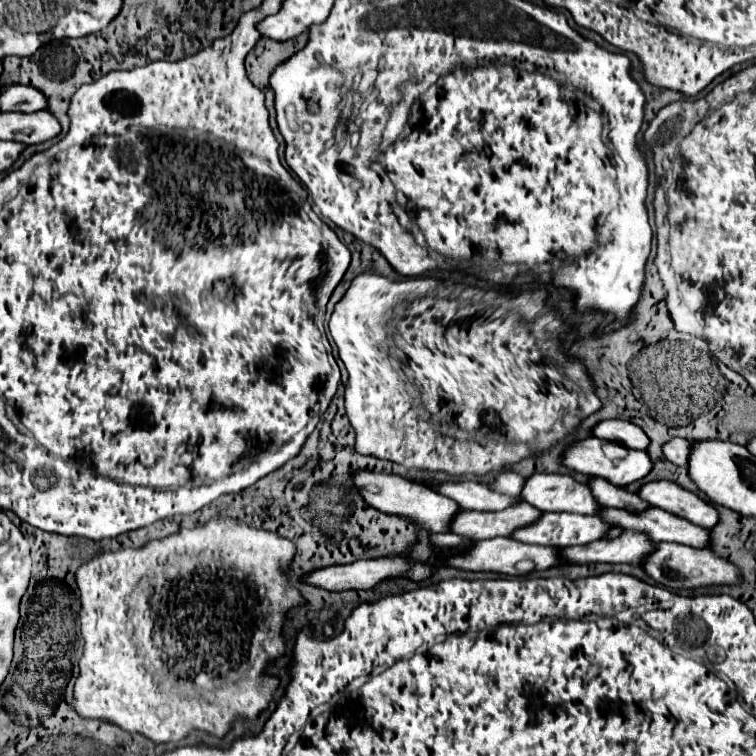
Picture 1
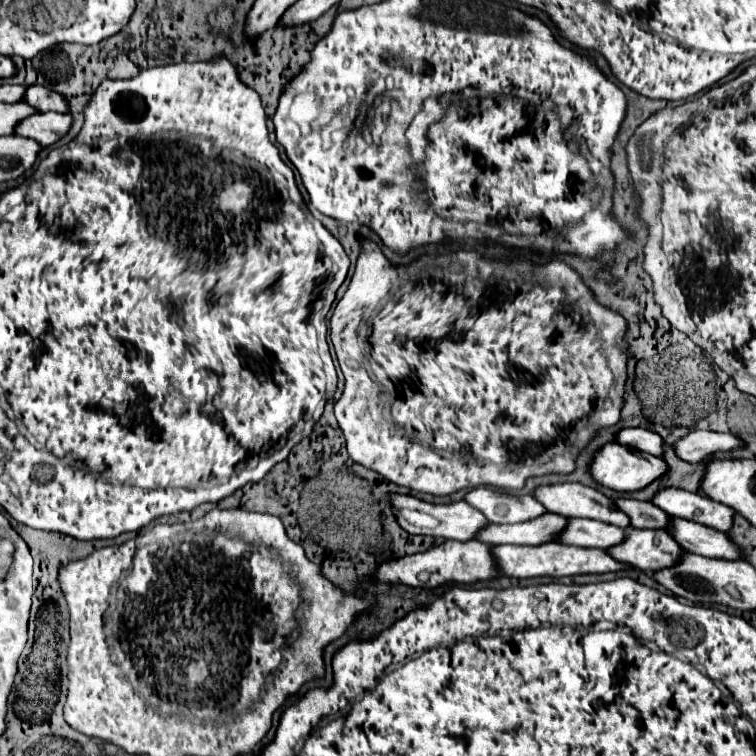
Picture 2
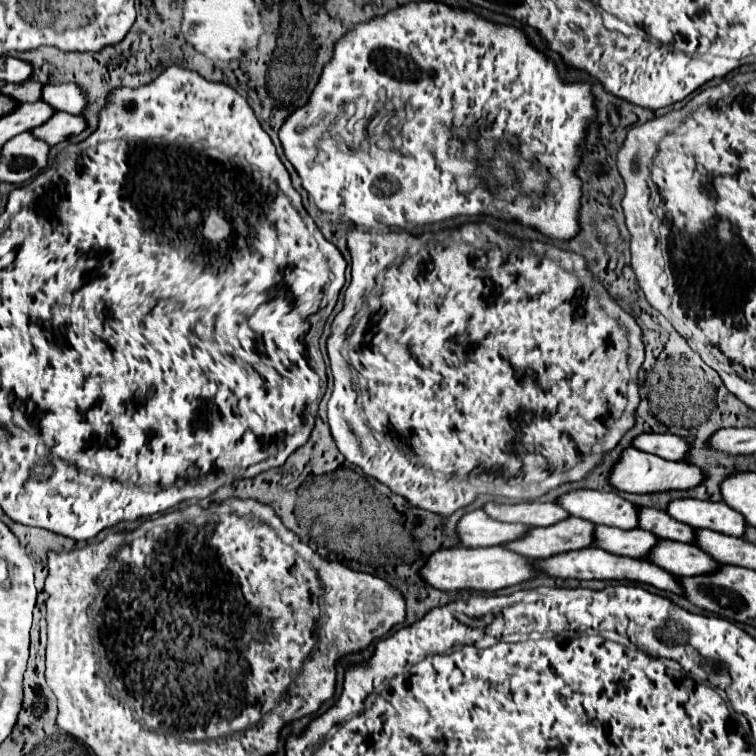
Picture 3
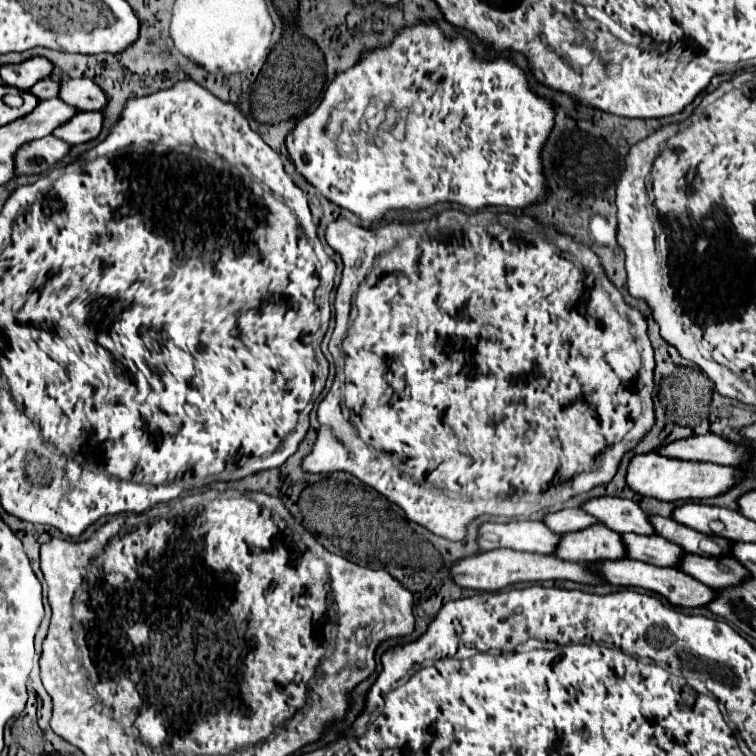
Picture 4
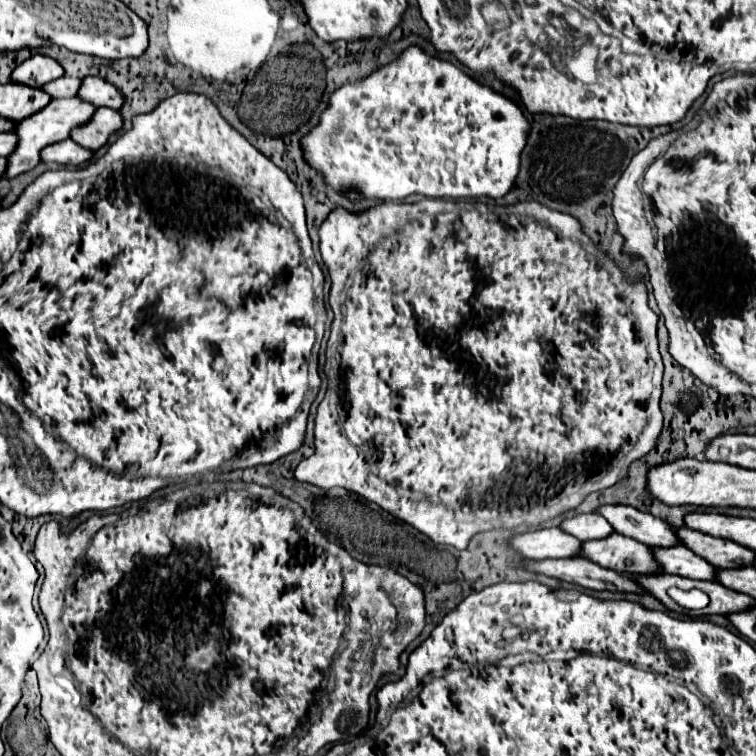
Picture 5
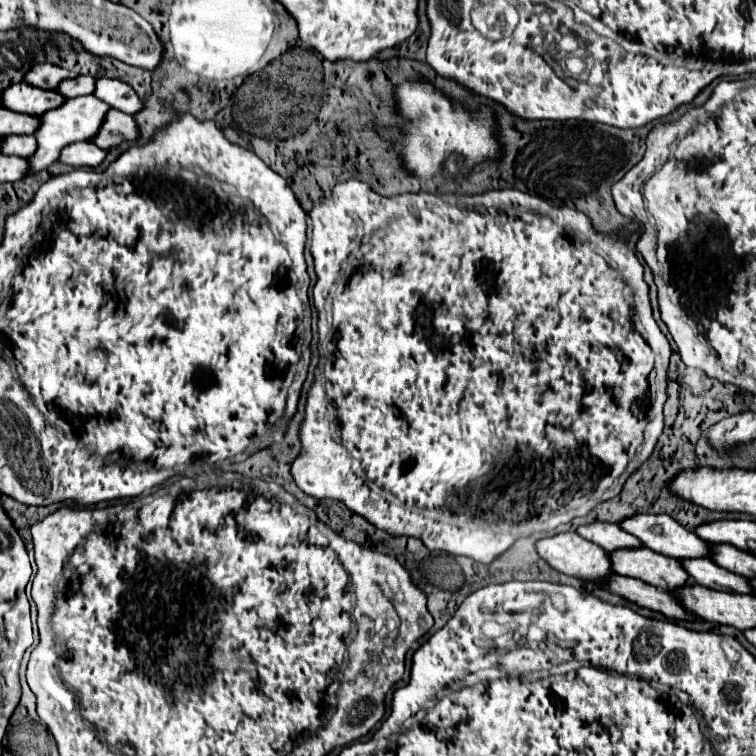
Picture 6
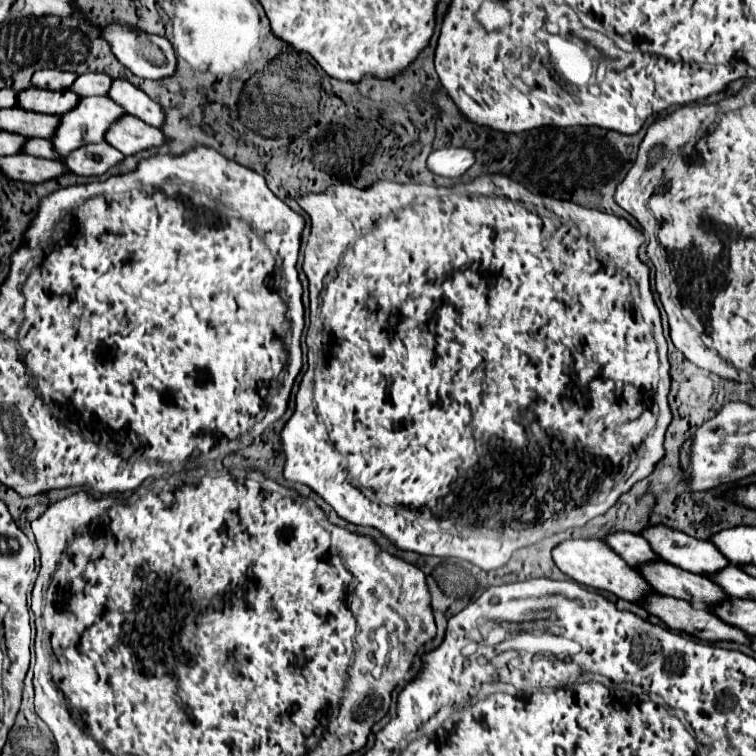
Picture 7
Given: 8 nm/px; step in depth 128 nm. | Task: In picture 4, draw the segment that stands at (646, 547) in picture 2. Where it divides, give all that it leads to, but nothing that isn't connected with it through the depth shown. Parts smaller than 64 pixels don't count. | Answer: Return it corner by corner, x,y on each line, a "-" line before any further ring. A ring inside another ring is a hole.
686,554
682,562
682,572
712,588
728,588
728,584
738,584
740,580
744,580
744,576
750,576
748,570
732,556
704,558
696,554

